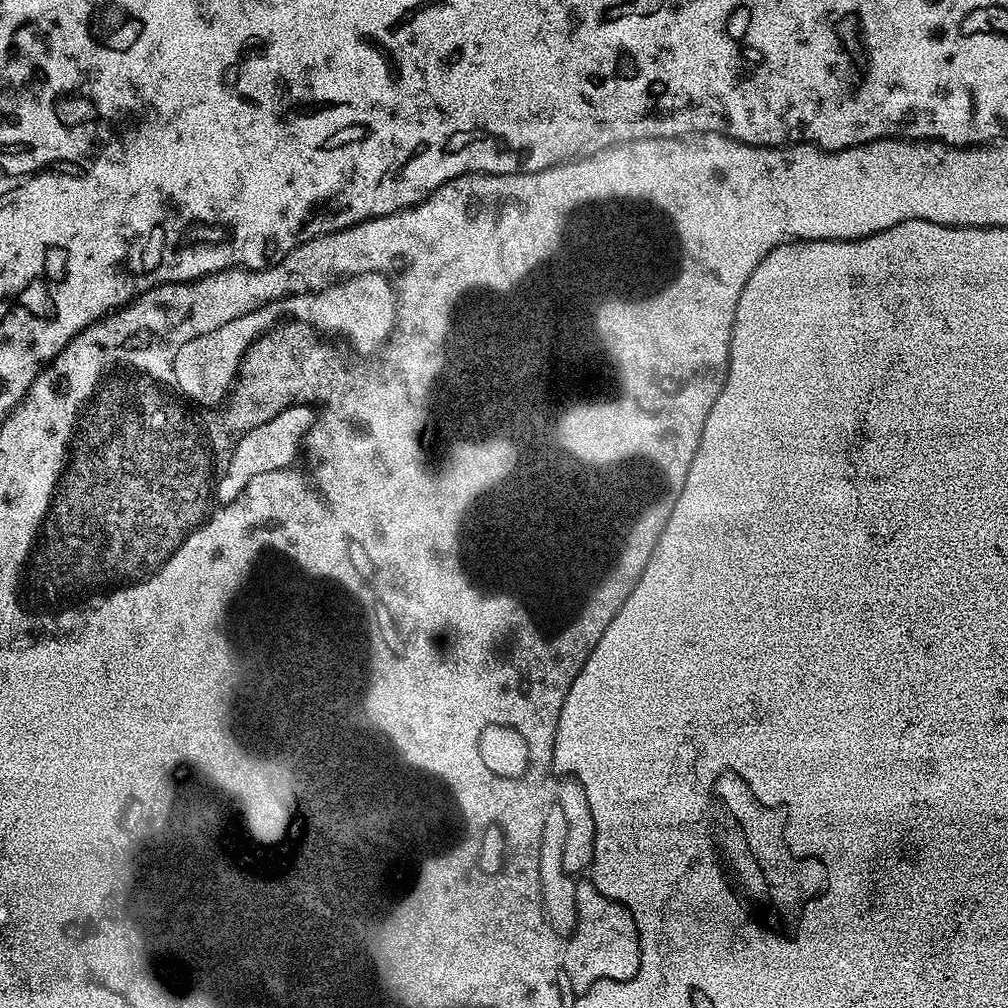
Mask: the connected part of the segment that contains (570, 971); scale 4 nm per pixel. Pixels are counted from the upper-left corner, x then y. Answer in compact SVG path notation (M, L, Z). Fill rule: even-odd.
M580 880L575 888L577 922L572 934L567 939L566 957L561 957L562 972L567 976L576 996L588 993L590 986L602 980L628 981L636 976L640 969L641 950L637 924L628 908L614 899L607 898L590 880Z

